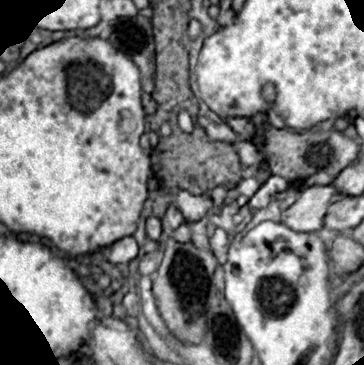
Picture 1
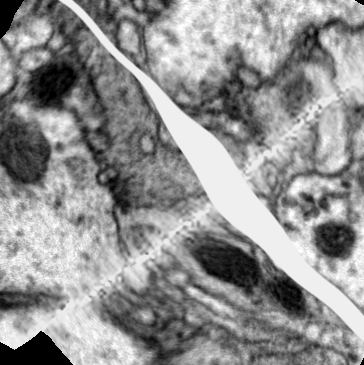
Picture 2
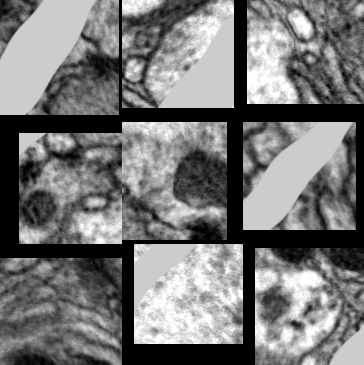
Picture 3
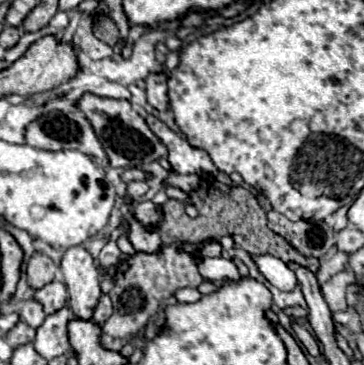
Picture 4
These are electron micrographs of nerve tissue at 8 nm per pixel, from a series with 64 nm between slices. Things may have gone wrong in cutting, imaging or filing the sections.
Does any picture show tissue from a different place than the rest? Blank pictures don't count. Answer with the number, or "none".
none

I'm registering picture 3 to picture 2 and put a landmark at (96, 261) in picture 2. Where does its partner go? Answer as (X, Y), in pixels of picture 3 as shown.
(173, 71)

